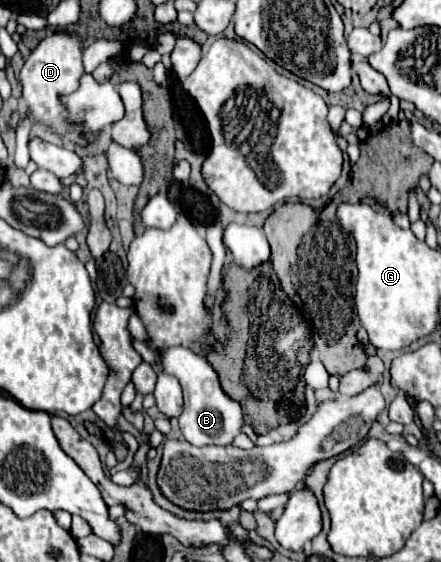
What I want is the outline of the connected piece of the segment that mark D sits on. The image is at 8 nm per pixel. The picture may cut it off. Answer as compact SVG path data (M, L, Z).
M52 31L36 45L18 75L22 83L22 101L28 105L34 121L44 121L54 133L66 133L74 129L74 125L66 123L66 109L60 101L60 95L68 95L78 89L78 79L84 73L82 53L82 41L76 33Z

